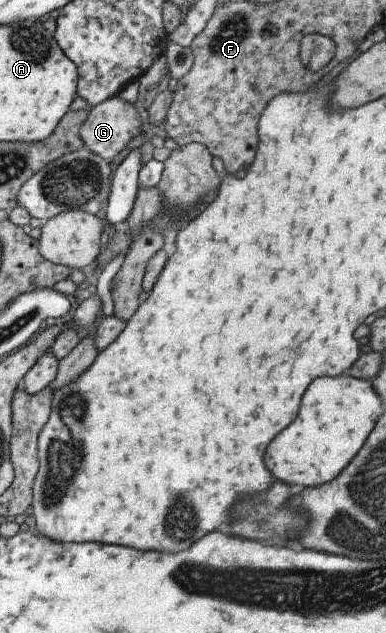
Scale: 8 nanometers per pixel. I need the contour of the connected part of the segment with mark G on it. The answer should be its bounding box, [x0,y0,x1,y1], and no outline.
[78,96,142,161]

